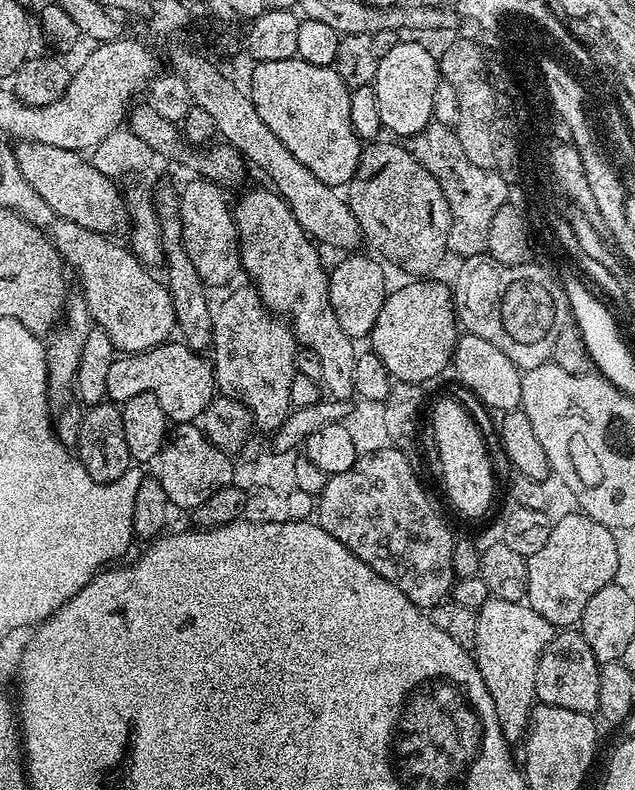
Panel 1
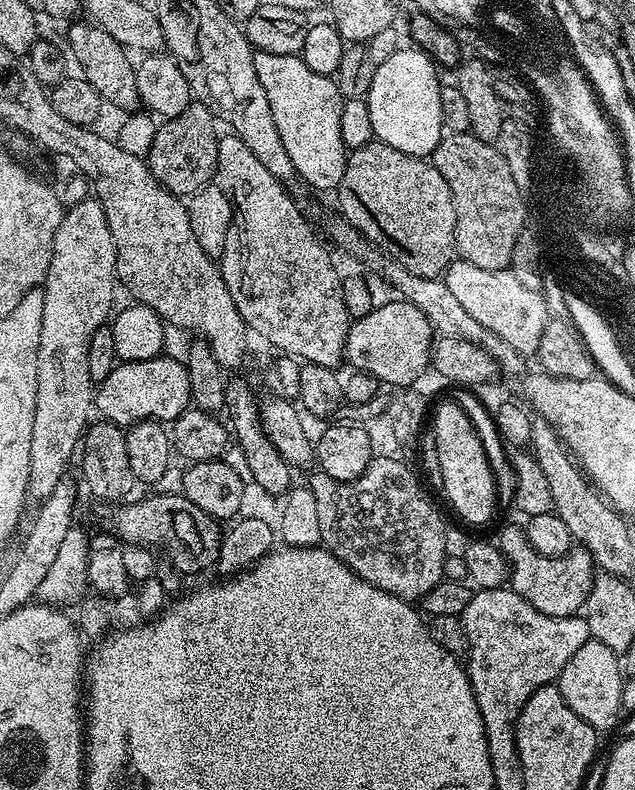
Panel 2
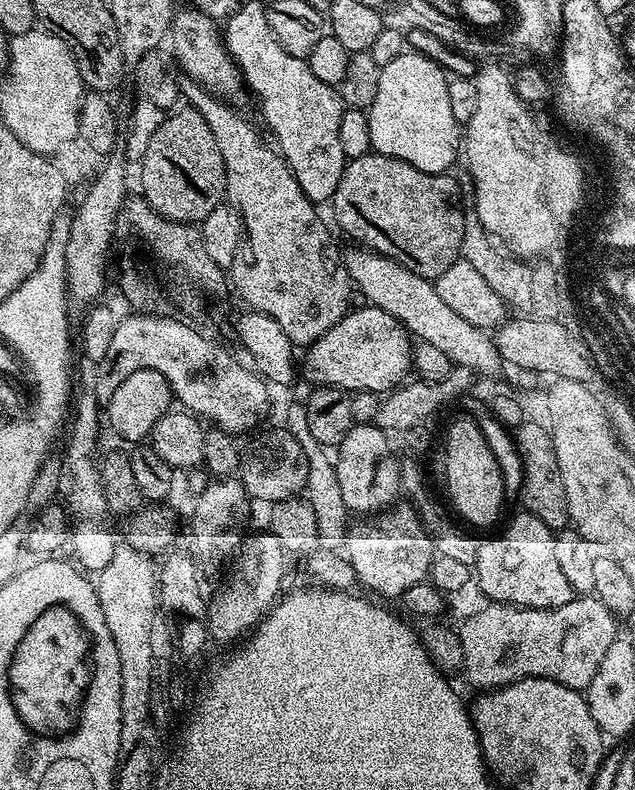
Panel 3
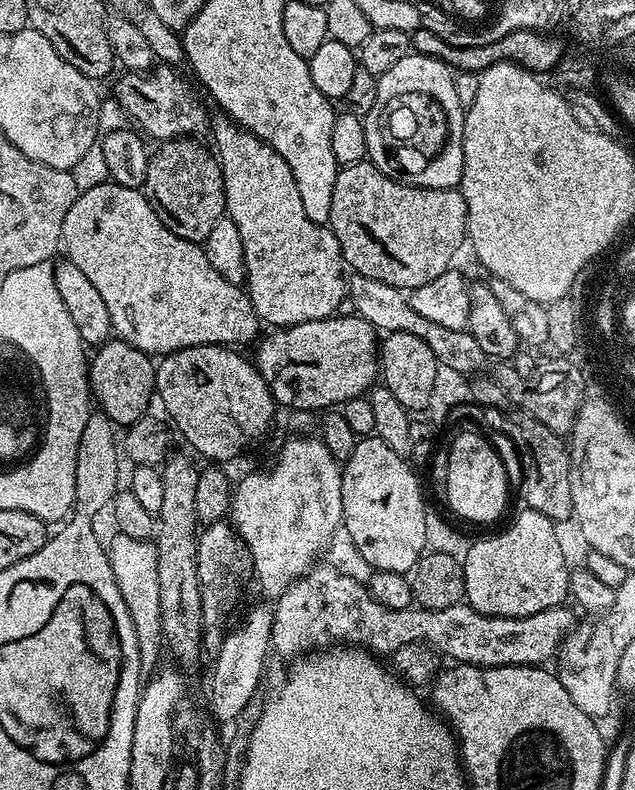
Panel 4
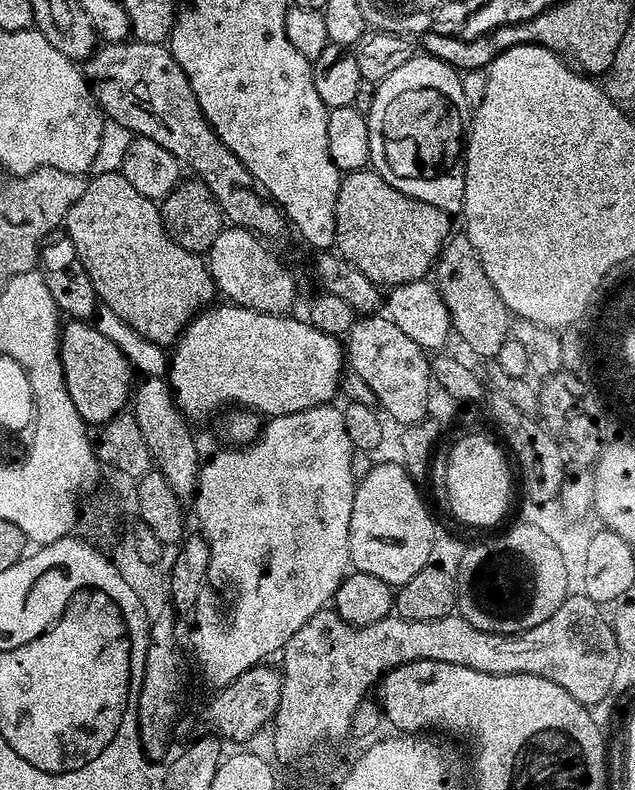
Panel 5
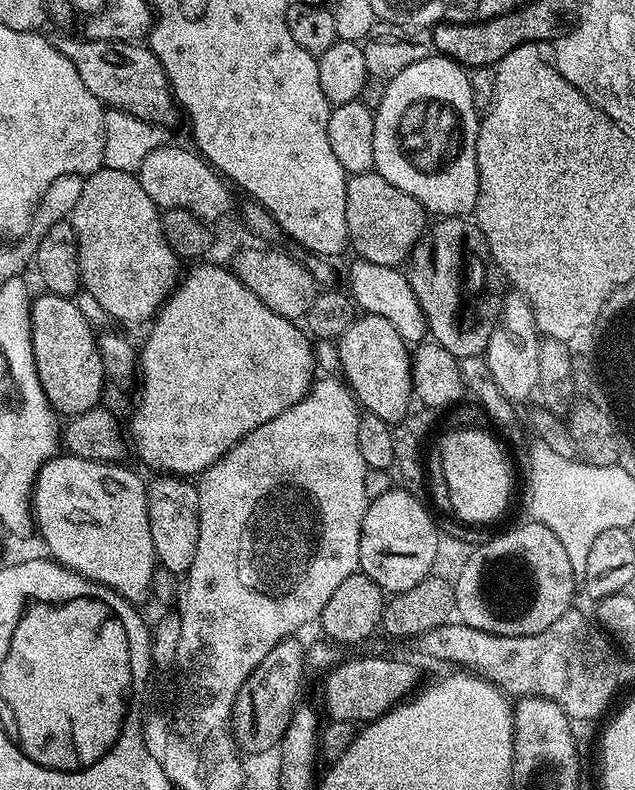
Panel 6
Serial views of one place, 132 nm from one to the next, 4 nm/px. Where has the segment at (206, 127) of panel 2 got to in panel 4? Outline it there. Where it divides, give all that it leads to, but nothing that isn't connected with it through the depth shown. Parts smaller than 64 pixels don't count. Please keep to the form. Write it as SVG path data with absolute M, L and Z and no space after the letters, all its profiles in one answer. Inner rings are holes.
M191 137L174 138L163 141L155 152L149 157L147 166L147 178L145 180L145 191L155 206L156 212L162 218L163 224L174 234L187 241L203 243L214 225L226 214L227 204L225 202L224 175L221 173L219 159L215 153L200 144L199 139Z

